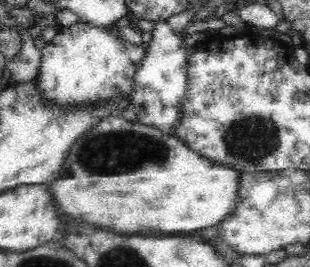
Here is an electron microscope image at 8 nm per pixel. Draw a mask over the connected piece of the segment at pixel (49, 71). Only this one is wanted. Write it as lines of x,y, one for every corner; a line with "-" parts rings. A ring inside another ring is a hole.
79,20
70,27
60,27
55,39
41,50
41,67
34,79
37,94
43,102
59,106
65,112
97,110
102,106
109,106
113,110
113,114
109,115
123,117
123,111
132,108
134,77
144,55
145,49
123,41
118,29
107,32
95,30

